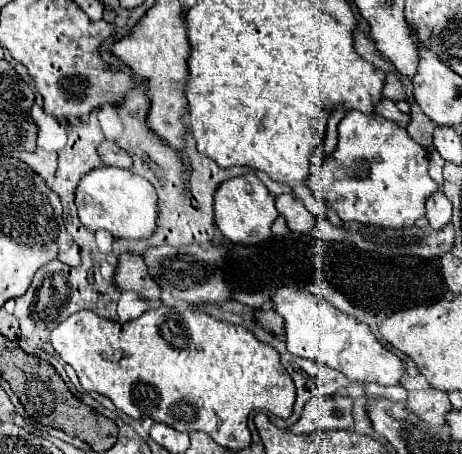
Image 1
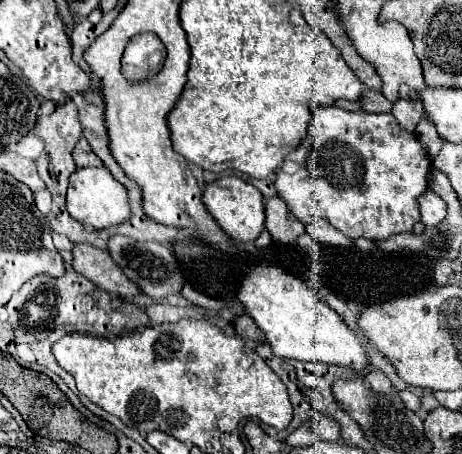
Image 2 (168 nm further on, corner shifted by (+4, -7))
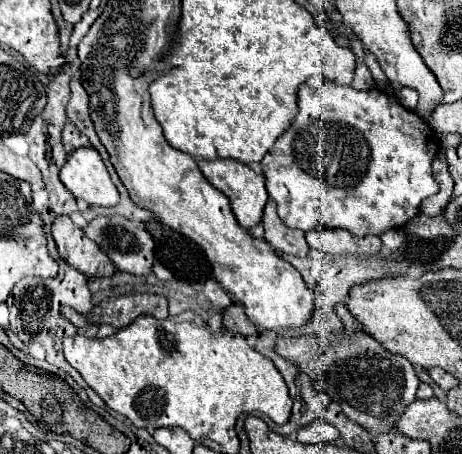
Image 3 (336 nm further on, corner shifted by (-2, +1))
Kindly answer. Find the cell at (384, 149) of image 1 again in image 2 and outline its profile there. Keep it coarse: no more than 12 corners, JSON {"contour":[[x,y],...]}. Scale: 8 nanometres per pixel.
{"contour":[[317,108],[275,186],[305,224],[385,240],[431,158],[393,114]]}

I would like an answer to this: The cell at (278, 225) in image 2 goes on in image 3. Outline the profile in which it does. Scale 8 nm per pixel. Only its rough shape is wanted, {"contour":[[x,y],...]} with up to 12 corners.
{"contour":[[273,200],[265,204],[263,240],[277,252],[305,258],[301,230],[279,220]]}

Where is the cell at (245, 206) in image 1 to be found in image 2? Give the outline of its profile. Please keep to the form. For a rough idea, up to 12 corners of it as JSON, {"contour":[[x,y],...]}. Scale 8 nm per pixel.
{"contour":[[237,176],[203,188],[203,202],[233,242],[265,228],[261,192]]}

